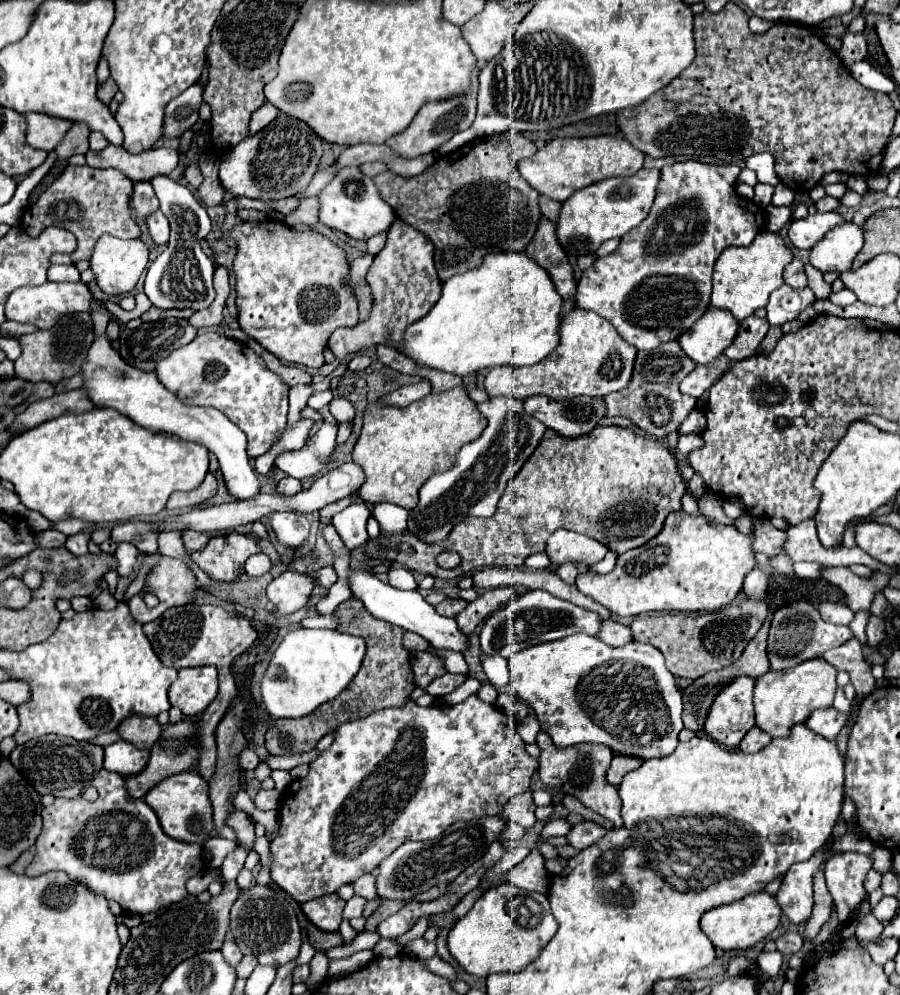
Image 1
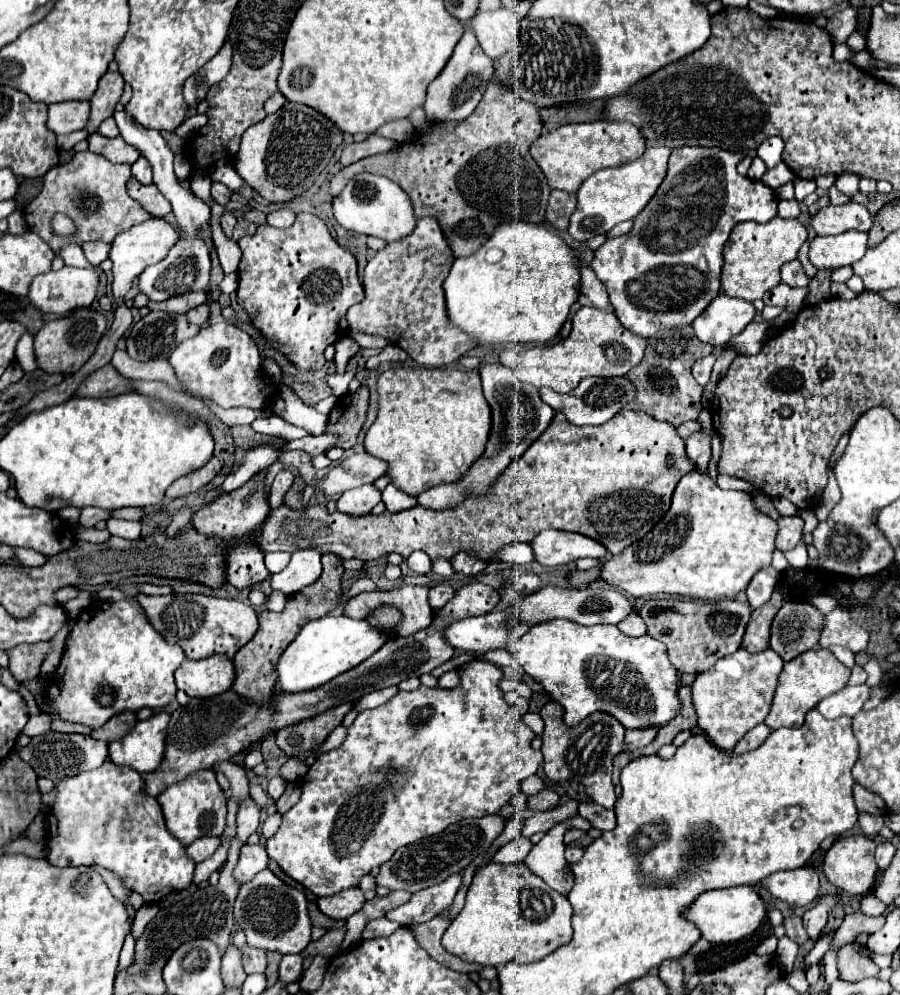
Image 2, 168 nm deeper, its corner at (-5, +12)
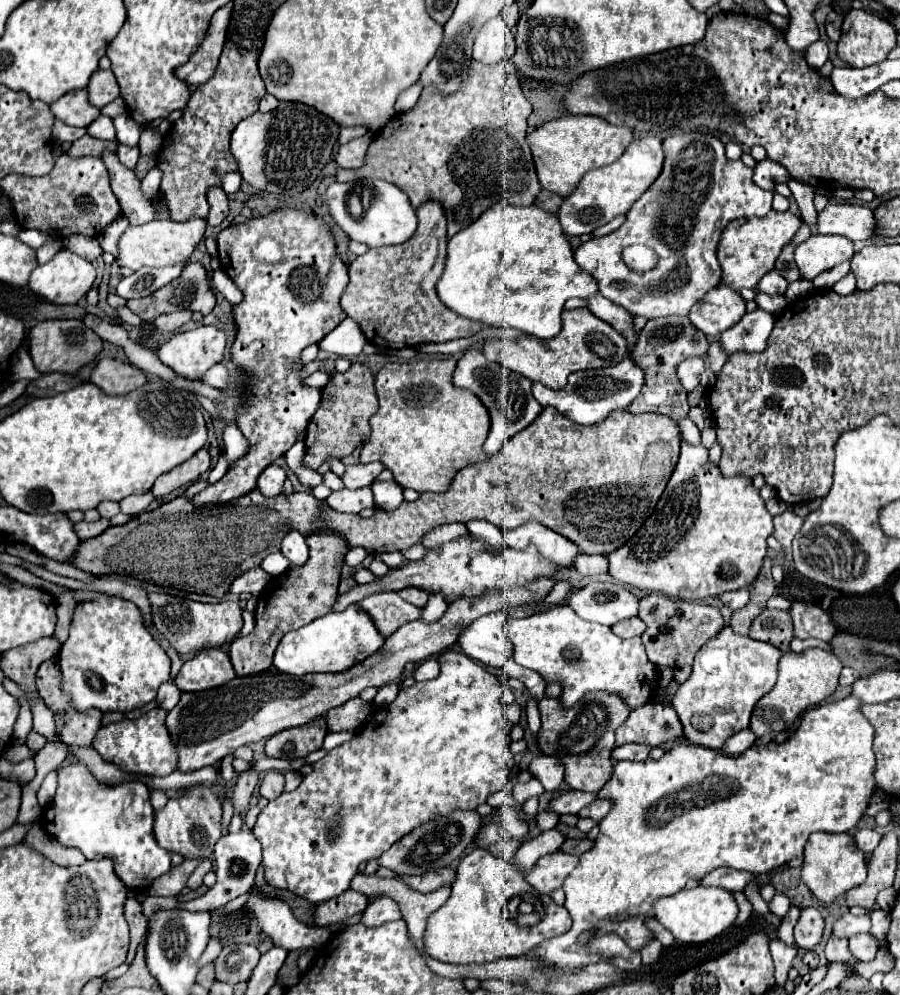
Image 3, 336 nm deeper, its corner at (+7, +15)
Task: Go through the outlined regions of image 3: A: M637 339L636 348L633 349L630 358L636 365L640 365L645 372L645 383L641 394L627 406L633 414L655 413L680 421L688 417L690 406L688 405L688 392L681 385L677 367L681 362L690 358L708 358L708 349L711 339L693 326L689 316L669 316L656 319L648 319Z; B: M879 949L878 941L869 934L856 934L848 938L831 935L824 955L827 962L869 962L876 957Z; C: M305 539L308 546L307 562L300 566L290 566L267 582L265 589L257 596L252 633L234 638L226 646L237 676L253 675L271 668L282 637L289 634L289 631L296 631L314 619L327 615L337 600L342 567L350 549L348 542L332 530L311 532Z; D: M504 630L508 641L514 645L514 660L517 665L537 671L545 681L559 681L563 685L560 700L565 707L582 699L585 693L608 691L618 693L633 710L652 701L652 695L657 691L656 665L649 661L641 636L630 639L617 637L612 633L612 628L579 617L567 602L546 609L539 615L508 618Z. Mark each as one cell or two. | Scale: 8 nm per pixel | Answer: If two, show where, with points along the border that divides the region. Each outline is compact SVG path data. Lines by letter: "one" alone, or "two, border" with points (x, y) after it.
A: one
B: two, border (848, 938), (848, 951), (857, 961)
C: one
D: one

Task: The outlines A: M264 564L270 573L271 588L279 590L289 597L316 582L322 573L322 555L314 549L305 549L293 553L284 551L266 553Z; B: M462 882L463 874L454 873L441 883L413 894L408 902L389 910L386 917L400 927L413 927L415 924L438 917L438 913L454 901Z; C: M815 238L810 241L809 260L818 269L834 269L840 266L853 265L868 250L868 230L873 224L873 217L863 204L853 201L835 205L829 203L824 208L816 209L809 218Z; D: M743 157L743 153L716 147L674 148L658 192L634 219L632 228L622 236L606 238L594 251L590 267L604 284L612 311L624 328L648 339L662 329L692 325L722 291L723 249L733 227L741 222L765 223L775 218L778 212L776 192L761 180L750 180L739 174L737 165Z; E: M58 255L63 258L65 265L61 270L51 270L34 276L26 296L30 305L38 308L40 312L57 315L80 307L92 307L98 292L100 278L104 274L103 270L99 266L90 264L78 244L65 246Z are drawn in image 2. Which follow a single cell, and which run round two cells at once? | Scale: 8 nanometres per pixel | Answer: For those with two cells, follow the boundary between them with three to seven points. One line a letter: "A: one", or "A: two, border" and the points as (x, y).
A: two, border (291, 553), (288, 563), (282, 569), (270, 575)
B: one
C: two, border (867, 233), (857, 229), (848, 229), (836, 234), (817, 235)
D: one
E: two, border (65, 265), (88, 267), (95, 272), (99, 279)

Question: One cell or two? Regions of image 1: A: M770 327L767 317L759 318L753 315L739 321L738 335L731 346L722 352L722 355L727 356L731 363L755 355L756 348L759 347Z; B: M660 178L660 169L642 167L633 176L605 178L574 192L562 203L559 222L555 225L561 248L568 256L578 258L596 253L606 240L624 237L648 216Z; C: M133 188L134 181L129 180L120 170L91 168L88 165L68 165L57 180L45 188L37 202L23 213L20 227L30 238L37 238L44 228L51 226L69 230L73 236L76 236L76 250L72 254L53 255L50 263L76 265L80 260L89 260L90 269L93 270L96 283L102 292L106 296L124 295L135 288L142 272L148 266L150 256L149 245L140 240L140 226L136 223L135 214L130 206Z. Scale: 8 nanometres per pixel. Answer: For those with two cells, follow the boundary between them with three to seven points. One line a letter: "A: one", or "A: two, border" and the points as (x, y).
A: one
B: one
C: two, border (139, 239), (115, 237), (105, 234), (93, 245), (89, 259)

